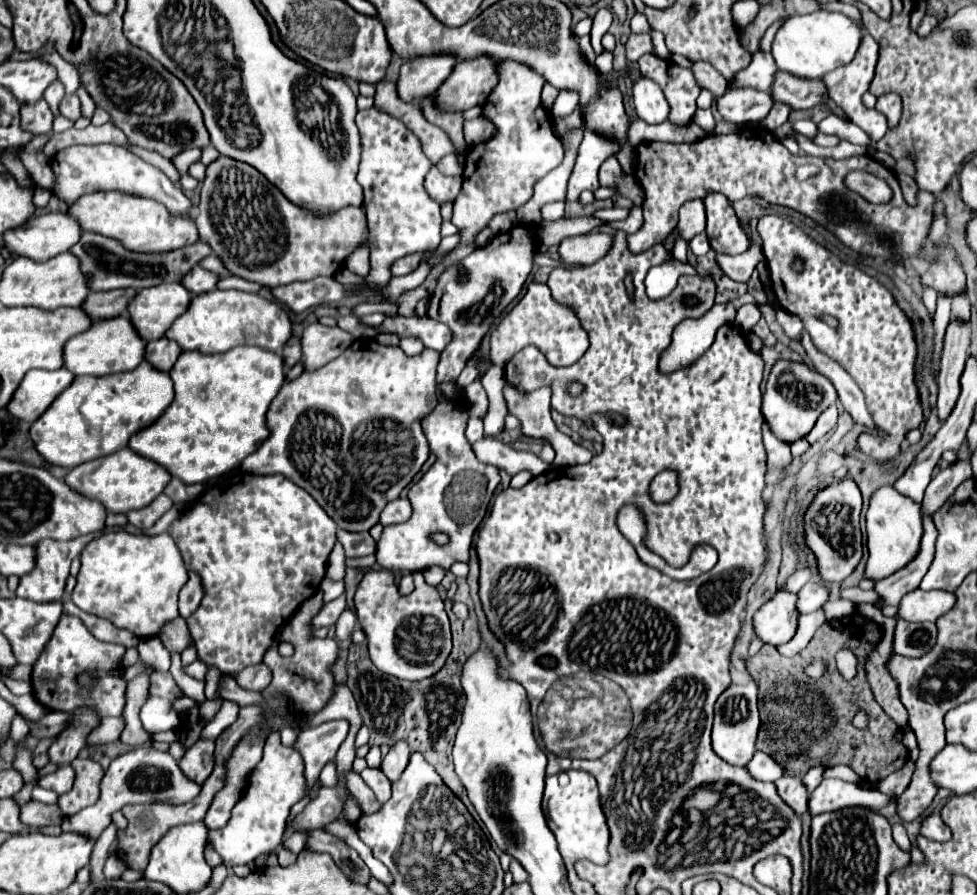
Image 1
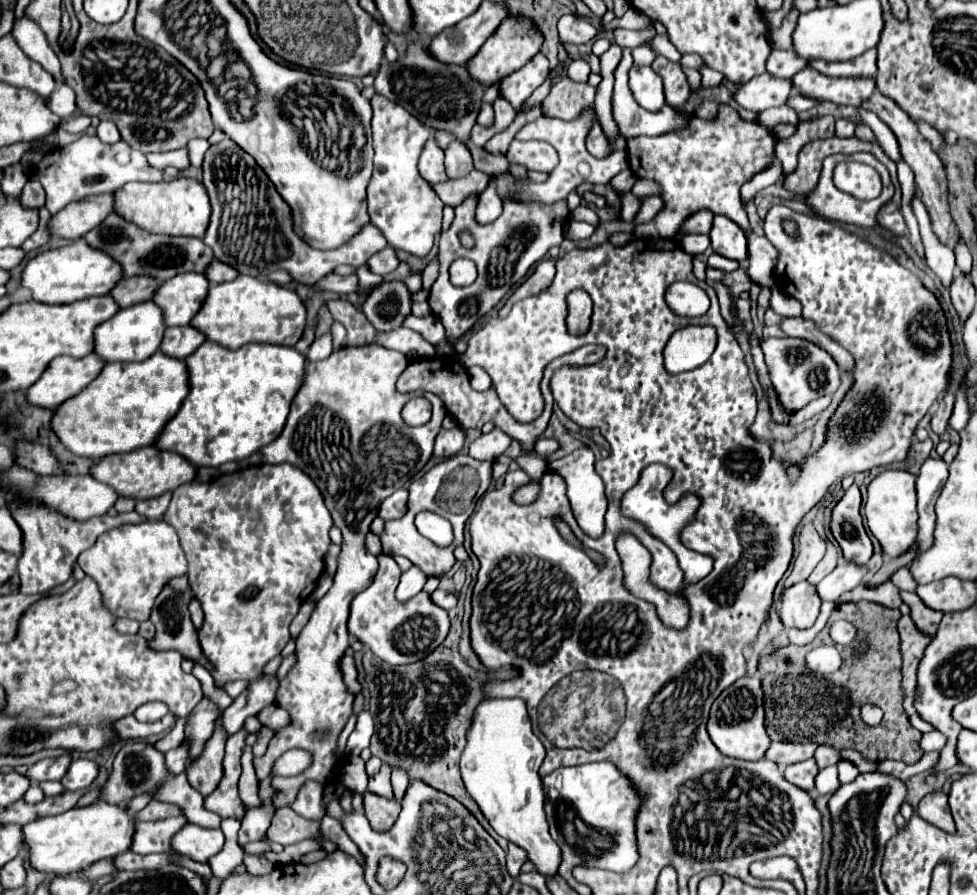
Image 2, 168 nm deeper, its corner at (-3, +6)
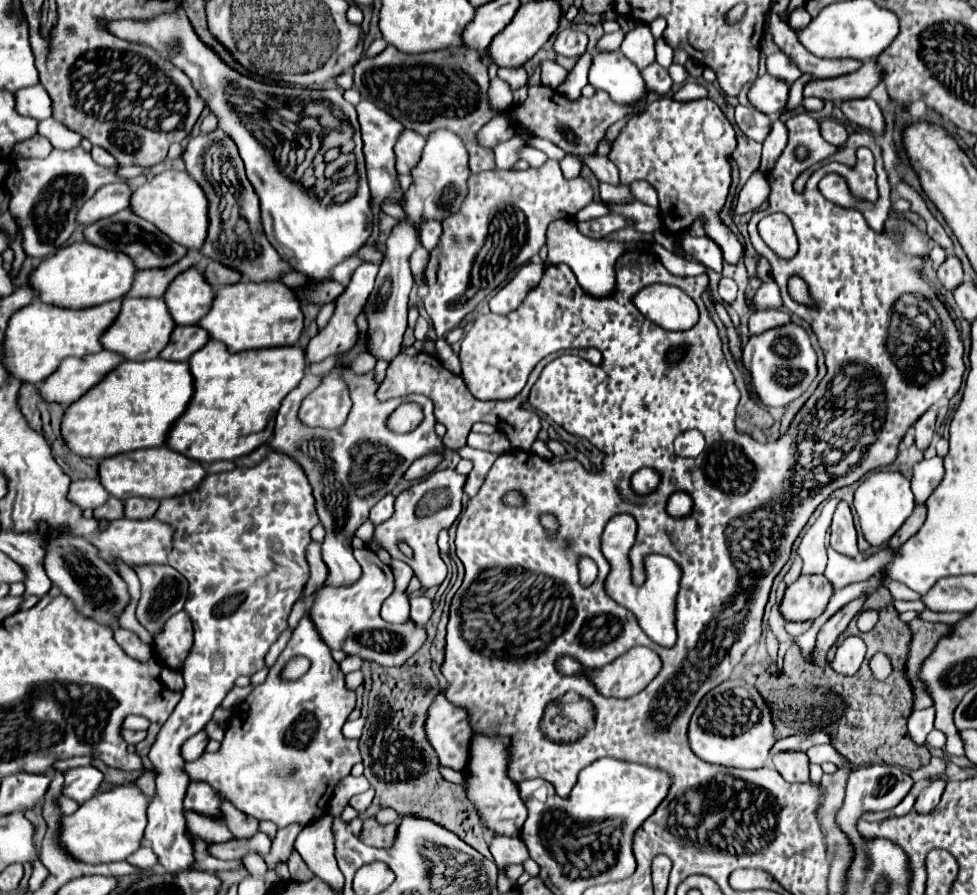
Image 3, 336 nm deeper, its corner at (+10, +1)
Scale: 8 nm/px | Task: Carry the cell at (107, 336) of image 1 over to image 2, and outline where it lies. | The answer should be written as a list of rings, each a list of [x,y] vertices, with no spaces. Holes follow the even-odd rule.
[[[153,300],[133,304],[129,308],[119,310],[113,318],[97,326],[95,354],[99,354],[107,362],[141,362],[159,350],[165,328],[167,326],[165,326],[163,310]]]

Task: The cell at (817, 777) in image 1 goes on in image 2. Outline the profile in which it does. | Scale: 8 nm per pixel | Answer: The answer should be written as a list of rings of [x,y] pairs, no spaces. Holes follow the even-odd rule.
[[[819,746],[815,752],[815,760],[817,760],[819,768],[825,768],[829,764],[837,764],[841,760],[841,756],[833,746]]]

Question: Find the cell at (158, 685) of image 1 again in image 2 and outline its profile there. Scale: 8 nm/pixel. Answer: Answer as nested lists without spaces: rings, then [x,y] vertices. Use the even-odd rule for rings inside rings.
[[[149,702],[149,704],[143,704],[135,710],[135,718],[139,722],[155,722],[155,720],[161,720],[165,714],[167,714],[167,706],[161,704],[161,702]]]

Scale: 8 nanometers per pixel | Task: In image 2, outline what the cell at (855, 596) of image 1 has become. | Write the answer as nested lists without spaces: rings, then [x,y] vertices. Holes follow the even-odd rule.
[[[901,592],[901,598],[911,608],[911,618],[915,620],[917,628],[927,632],[927,634],[935,634],[941,618],[943,618],[943,612],[927,608],[921,602],[921,598],[917,598],[917,594],[913,594],[913,592]]]

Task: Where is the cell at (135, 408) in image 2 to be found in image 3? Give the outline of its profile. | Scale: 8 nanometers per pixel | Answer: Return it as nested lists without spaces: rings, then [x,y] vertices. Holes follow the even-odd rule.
[[[150,359],[150,361],[122,361],[116,369],[112,369],[100,383],[96,383],[84,397],[74,401],[66,407],[62,417],[62,437],[68,449],[80,457],[92,459],[106,459],[118,453],[128,453],[136,449],[160,447],[166,441],[166,435],[174,421],[184,413],[190,397],[194,393],[192,375],[188,363],[174,363],[164,359]]]

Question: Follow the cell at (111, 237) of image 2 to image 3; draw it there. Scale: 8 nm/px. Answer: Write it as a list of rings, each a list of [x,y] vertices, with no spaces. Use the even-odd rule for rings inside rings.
[[[130,209],[118,211],[116,215],[108,217],[108,219],[100,219],[92,225],[88,225],[84,229],[84,239],[96,247],[102,249],[110,249],[110,251],[124,251],[136,265],[136,269],[164,269],[170,267],[174,263],[178,263],[182,257],[186,257],[188,249],[174,243],[172,239],[168,239],[168,235],[160,233],[156,227],[152,227],[152,223],[132,215]]]

